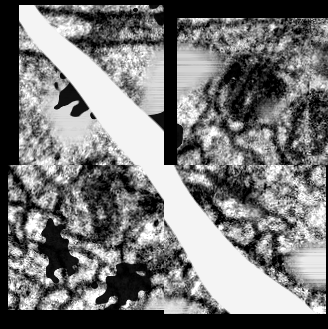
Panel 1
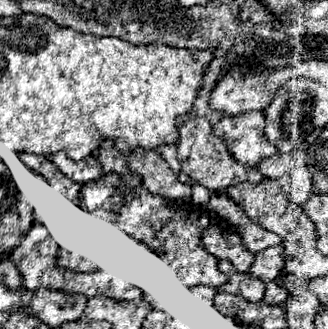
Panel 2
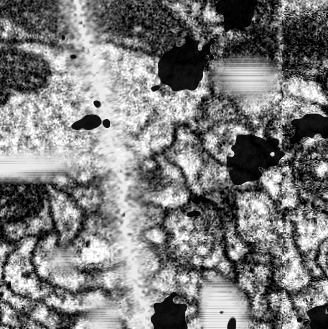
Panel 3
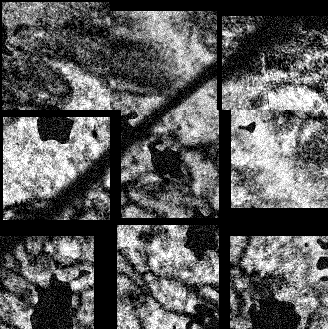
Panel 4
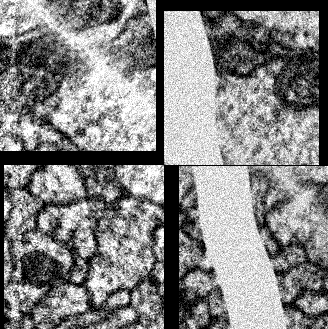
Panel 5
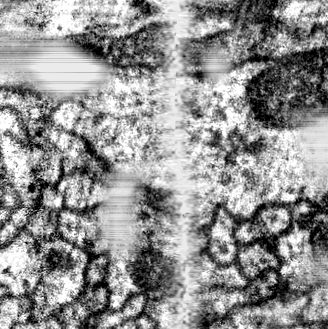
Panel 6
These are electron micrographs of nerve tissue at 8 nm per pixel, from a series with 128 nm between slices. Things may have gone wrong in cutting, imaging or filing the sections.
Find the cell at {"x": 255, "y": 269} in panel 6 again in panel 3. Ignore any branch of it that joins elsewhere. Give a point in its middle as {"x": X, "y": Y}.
{"x": 67, "y": 215}

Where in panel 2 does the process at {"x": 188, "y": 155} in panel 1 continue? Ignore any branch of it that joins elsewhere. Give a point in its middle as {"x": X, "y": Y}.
{"x": 169, "y": 153}

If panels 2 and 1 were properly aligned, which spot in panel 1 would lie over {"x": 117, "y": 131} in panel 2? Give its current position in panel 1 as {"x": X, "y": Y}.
{"x": 111, "y": 163}

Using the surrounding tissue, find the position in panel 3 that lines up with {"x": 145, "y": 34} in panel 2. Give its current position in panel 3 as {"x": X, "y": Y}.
{"x": 132, "y": 36}

